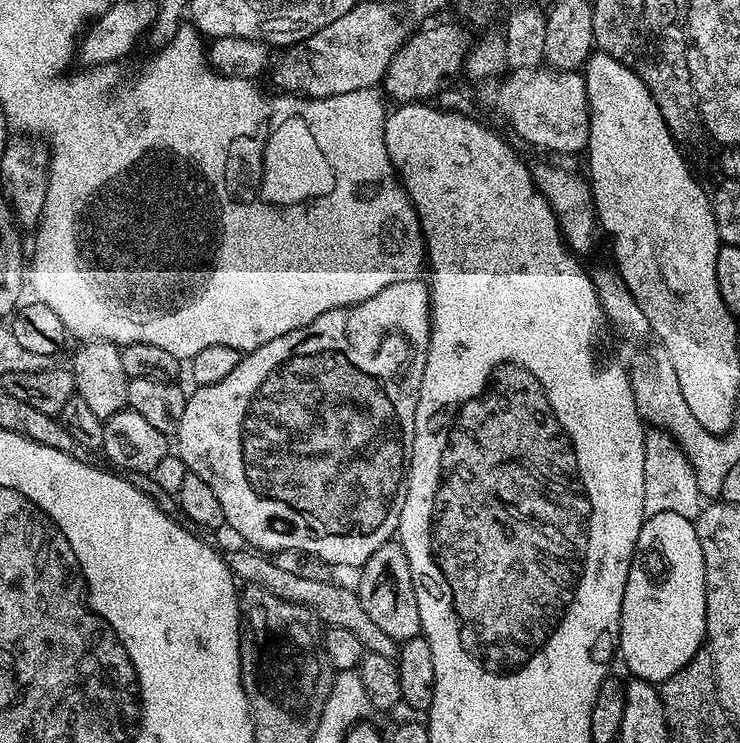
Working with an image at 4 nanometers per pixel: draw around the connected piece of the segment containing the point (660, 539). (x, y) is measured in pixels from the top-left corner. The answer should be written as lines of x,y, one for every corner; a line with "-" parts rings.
654,514
645,519
640,528
638,542
636,543
636,555
632,561
628,577
626,578
626,590
622,598
622,610
620,611
620,643
618,645
619,659
624,659
626,667
632,671
631,675
638,680
648,680
654,685
661,685
670,674
676,674
694,658
694,654
701,651
706,644
706,590
704,589
704,559
702,558
702,546
698,546
698,534
696,525
691,520
682,518
682,514

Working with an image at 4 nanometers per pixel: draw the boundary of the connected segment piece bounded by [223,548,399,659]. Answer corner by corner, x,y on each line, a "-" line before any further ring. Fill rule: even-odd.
245,548
246,550
230,550
223,553
224,561
234,576
249,585
258,586
270,594
284,601
300,604
317,615
323,625
332,628
349,630
360,642
365,651
381,654
382,657
395,659
399,655
399,643
383,633
370,614
362,607
359,593
355,589
348,589
334,580
307,580
300,578
286,570
279,569
275,561
268,556
262,555
257,551
-
244,579
244,580
243,580

